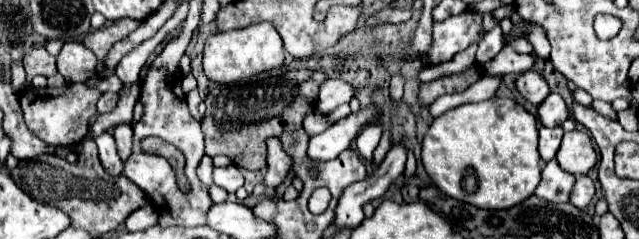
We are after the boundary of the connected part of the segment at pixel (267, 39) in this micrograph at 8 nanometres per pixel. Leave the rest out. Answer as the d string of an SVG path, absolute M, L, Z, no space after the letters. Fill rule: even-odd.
M271 22L253 24L231 32L217 32L205 40L203 70L209 80L219 84L233 84L239 80L247 80L261 72L279 68L281 64L283 64L283 44L279 32L275 30L275 26L271 26Z

